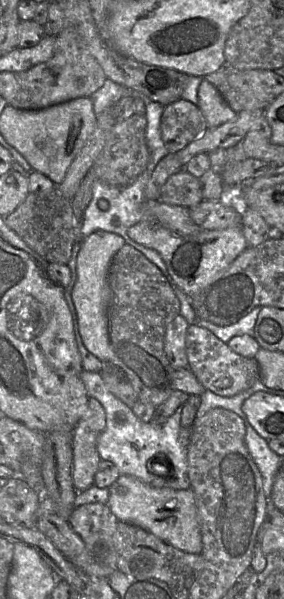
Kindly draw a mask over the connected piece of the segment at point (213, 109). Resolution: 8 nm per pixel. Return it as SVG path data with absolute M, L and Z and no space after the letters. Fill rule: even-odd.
M206 80L199 86L198 98L199 108L207 121L208 128L218 127L233 120L237 115L217 88Z

